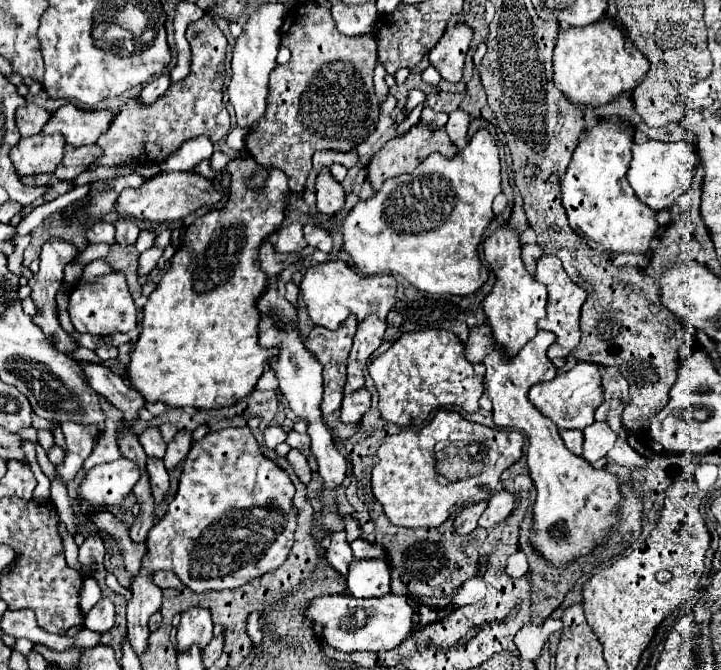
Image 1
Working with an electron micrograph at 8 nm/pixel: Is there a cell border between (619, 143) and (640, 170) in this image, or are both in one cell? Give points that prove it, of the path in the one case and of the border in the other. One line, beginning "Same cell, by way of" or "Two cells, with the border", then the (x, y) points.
Two cells, with the border (634, 142), (632, 146), (632, 161), (626, 178), (629, 181), (629, 185), (633, 188), (634, 194), (646, 206), (649, 206), (650, 210), (656, 212)

